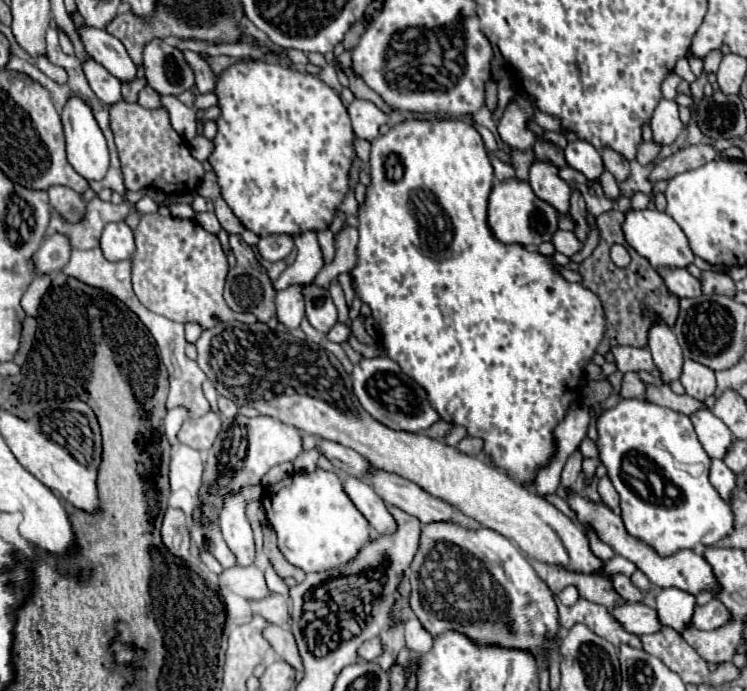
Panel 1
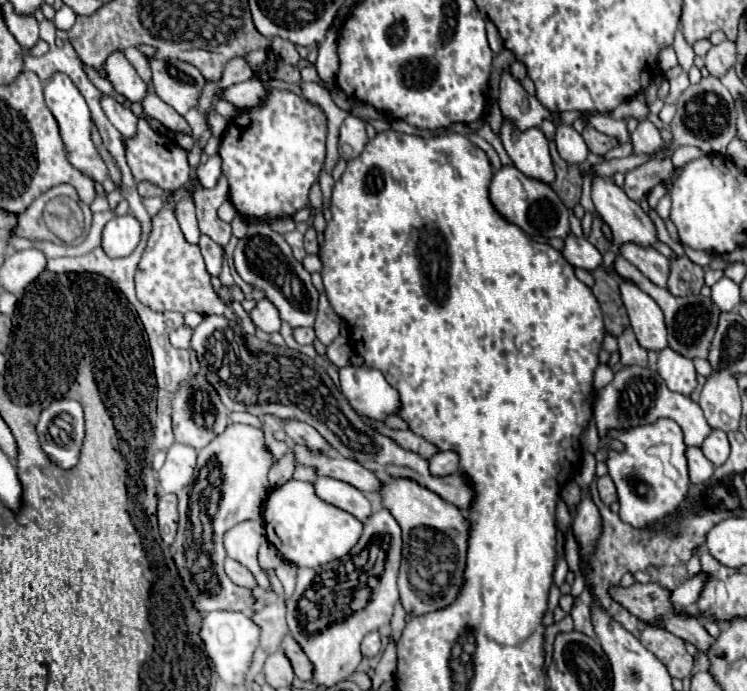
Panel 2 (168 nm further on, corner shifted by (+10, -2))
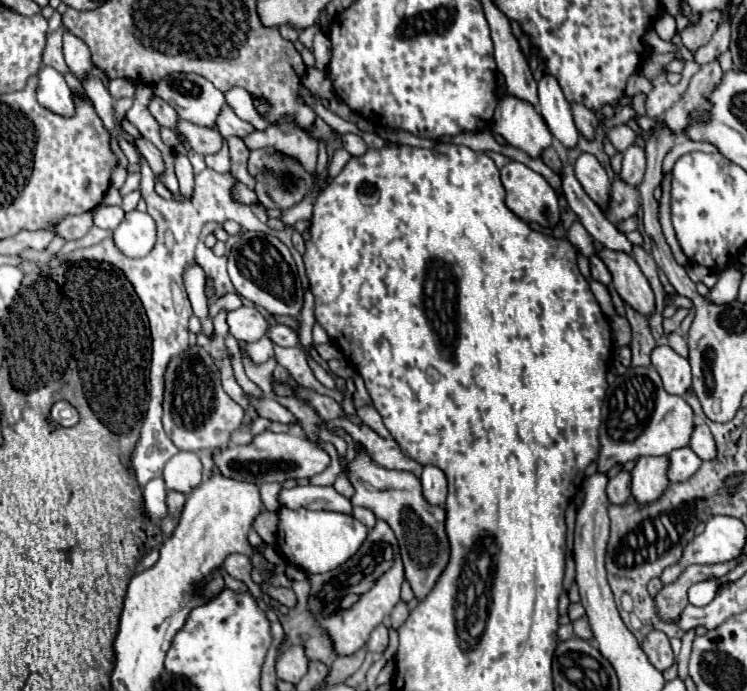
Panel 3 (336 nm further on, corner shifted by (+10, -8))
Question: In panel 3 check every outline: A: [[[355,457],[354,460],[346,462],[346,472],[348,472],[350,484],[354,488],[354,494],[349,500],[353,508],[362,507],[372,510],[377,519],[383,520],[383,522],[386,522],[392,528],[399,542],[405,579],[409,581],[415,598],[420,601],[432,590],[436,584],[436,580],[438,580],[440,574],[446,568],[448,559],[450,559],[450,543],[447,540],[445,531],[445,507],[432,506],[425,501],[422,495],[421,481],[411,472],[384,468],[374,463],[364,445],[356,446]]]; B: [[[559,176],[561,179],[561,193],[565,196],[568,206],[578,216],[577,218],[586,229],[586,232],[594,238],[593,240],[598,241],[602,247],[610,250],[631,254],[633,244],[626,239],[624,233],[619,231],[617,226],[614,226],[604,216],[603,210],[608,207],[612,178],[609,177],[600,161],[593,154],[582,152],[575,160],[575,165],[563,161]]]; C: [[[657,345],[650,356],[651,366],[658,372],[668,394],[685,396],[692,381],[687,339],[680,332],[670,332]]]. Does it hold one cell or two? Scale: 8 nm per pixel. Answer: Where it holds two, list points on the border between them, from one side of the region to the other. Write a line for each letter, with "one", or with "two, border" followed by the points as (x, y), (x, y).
A: one
B: two, border (573, 165), (572, 169), (575, 178), (583, 191), (602, 210)
C: two, border (663, 341), (675, 351), (687, 359)

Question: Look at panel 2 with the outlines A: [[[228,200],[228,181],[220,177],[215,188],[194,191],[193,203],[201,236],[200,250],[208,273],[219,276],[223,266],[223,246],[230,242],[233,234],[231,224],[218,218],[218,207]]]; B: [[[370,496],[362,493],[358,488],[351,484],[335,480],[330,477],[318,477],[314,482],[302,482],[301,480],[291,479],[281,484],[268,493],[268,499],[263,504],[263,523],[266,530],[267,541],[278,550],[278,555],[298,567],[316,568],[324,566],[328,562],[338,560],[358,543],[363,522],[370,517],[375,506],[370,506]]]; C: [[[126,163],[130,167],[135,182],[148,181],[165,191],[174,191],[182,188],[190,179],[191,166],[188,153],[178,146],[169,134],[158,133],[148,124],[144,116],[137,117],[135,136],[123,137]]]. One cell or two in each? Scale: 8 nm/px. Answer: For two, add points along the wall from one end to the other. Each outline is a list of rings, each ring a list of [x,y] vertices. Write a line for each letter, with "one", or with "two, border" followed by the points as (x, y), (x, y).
A: two, border (201, 234), (206, 233), (222, 247)
B: two, border (313, 482), (312, 486), (315, 493), (320, 498), (351, 513), (362, 523)
C: one

